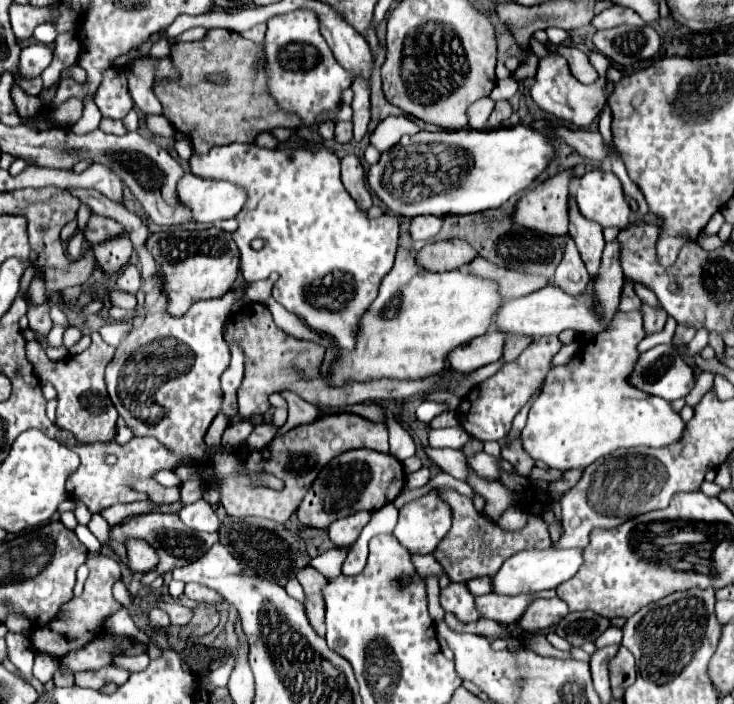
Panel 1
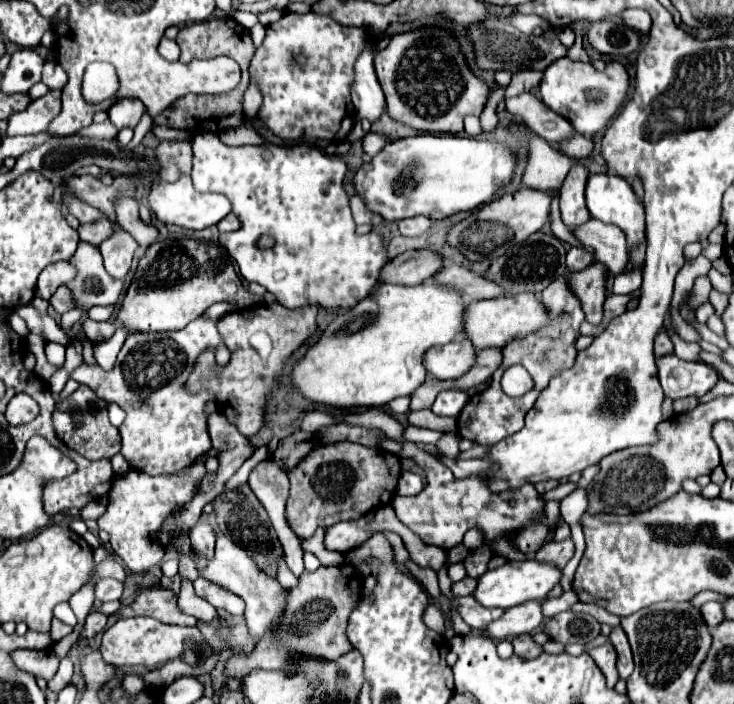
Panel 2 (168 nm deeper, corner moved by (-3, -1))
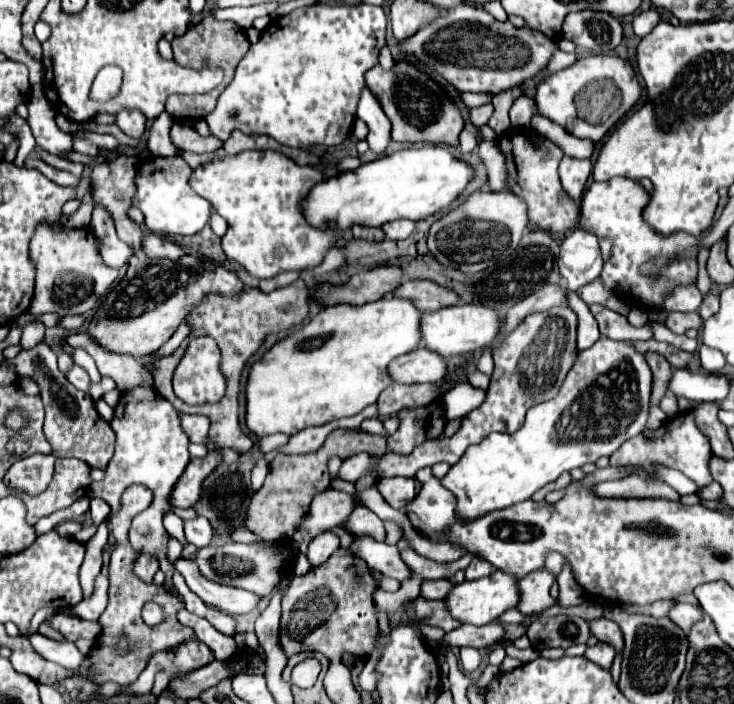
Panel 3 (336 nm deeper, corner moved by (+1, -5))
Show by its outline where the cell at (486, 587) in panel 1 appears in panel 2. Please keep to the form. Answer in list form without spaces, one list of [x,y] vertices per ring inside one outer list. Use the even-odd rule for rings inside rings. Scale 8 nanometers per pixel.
[[[466,575],[462,581],[452,583],[452,593],[458,595],[458,597],[462,597],[462,595],[474,595],[474,591],[476,591],[476,579],[474,577]]]

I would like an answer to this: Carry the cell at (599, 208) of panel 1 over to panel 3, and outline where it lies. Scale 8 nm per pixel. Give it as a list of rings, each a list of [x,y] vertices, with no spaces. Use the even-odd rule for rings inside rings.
[[[614,177],[604,183],[592,183],[580,203],[580,229],[588,233],[596,233],[600,239],[608,239],[612,243],[612,255],[604,261],[604,269],[600,279],[606,289],[610,289],[620,299],[642,307],[642,309],[662,309],[664,299],[680,285],[694,285],[698,279],[698,239],[688,233],[672,233],[664,237],[656,233],[642,217],[644,207],[648,205],[650,193],[632,179]],[[670,257],[670,263],[662,267],[658,273],[646,275],[640,267],[652,259]]]

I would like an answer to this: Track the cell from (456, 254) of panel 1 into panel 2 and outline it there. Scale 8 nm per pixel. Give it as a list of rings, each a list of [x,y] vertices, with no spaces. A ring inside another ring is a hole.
[[[418,249],[406,251],[394,257],[386,267],[380,281],[396,281],[400,285],[416,285],[430,277],[434,277],[444,265],[444,257],[440,253]]]

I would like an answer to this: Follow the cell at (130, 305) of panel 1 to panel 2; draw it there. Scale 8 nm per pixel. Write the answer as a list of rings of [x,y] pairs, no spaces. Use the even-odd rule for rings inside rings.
[[[80,241],[70,263],[78,269],[78,275],[68,287],[80,309],[88,311],[94,305],[116,305],[120,301],[124,283],[114,281],[106,273],[98,247]]]

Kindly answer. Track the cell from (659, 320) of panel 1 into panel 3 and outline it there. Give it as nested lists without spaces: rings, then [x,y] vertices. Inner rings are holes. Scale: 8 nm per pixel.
[[[646,353],[646,361],[650,365],[650,371],[652,371],[652,397],[650,397],[650,405],[658,405],[660,399],[664,397],[666,389],[668,389],[668,383],[670,383],[670,377],[672,377],[672,367],[670,363],[658,355],[658,353]]]

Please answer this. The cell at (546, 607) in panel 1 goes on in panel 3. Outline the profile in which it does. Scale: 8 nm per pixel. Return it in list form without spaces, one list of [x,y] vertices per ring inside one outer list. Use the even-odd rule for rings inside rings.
[[[488,623],[482,627],[476,625],[460,625],[444,635],[442,643],[446,647],[474,647],[474,649],[488,649],[494,643],[502,641],[504,629],[500,623]]]

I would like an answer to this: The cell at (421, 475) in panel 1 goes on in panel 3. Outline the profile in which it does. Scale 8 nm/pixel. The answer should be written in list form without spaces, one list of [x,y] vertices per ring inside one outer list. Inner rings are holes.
[[[390,477],[378,479],[378,489],[388,505],[394,509],[404,509],[416,495],[416,483],[410,477]]]

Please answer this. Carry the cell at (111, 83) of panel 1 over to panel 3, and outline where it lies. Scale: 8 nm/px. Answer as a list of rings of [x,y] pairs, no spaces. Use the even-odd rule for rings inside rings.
[[[124,109],[116,115],[116,125],[128,135],[140,139],[146,131],[146,117],[136,109]]]

